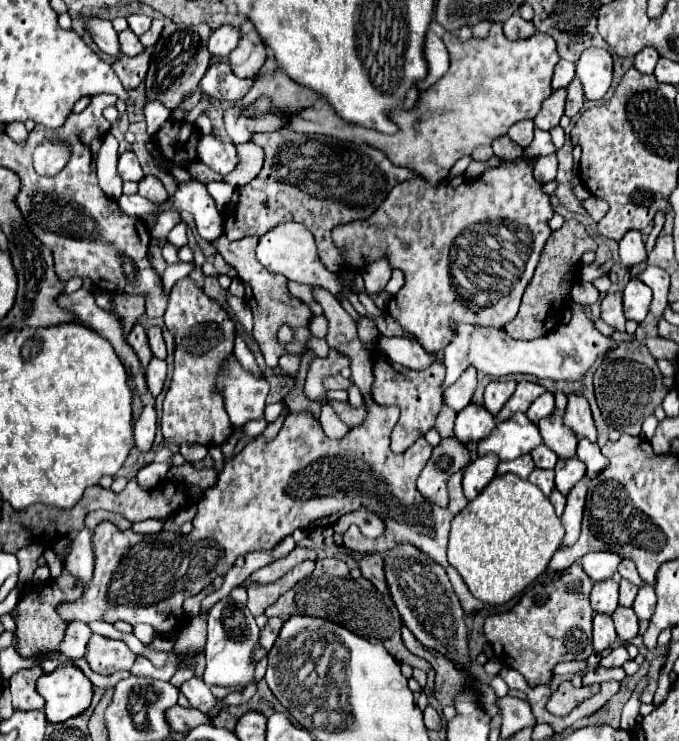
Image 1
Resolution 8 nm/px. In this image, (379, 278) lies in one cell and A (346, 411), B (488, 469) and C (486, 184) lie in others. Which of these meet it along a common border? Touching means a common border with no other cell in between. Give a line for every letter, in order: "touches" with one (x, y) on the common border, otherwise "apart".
A: apart
B: apart
C: touches (381, 258)

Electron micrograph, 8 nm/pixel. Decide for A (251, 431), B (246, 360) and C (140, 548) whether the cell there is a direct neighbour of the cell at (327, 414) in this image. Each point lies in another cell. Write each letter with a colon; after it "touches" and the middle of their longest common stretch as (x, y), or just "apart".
A: apart
B: apart
C: touches (327, 435)

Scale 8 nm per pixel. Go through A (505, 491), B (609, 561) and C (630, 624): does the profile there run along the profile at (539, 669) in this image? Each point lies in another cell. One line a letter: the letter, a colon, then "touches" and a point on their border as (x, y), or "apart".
A: touches (526, 588)
B: touches (585, 572)
C: apart

